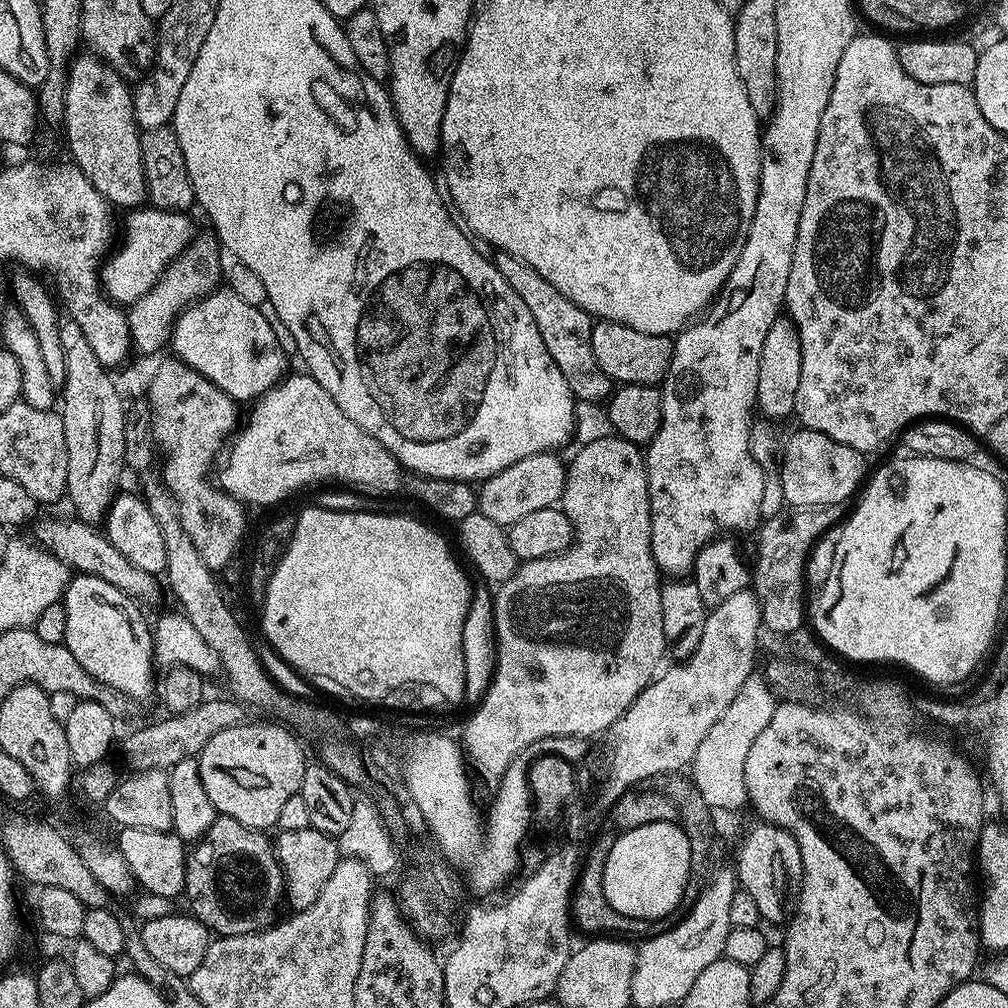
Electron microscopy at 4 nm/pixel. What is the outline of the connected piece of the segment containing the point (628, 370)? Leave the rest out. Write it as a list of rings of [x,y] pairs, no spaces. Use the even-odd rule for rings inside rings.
[[[613,320],[596,322],[592,325],[594,358],[600,369],[620,386],[626,384],[659,385],[668,374],[673,347],[673,341],[669,337],[642,334],[642,330],[615,324]]]

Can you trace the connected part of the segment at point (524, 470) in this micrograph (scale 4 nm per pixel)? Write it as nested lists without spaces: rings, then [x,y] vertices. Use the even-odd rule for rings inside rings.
[[[555,451],[535,452],[514,462],[514,466],[506,466],[506,470],[489,476],[478,488],[478,511],[490,518],[490,522],[507,526],[534,510],[559,505],[566,468],[563,463],[556,461],[556,456]]]

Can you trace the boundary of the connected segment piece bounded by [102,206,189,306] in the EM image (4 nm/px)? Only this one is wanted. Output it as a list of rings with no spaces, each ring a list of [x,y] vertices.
[[[141,206],[129,211],[127,216],[128,234],[124,238],[124,249],[107,261],[102,272],[102,284],[117,301],[130,306],[135,300],[142,298],[142,294],[152,289],[169,260],[185,247],[189,239],[189,217],[183,212],[164,212],[151,206]]]

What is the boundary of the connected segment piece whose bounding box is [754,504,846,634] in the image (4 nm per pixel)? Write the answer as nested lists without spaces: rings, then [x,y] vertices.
[[[844,504],[797,508],[788,506],[778,514],[767,517],[759,525],[760,557],[757,558],[756,564],[754,560],[754,591],[760,597],[762,624],[767,631],[769,628],[770,631],[776,632],[775,634],[783,634],[805,627],[804,567],[808,564],[808,555],[811,554],[816,539],[827,528],[835,529],[845,516]]]

